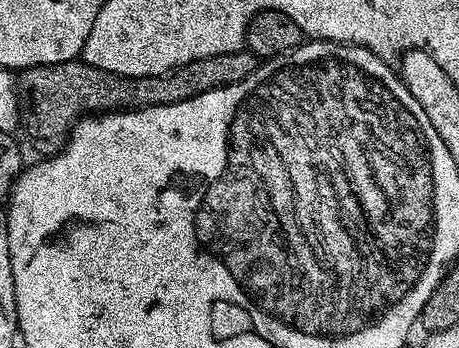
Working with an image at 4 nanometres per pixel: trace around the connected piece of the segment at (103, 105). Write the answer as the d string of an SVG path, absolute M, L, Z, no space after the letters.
M249 49L204 57L188 65L180 65L168 75L124 77L96 69L81 61L68 63L39 63L27 66L27 71L17 72L20 123L26 126L26 135L39 147L43 156L58 154L66 146L71 130L87 113L107 111L139 111L156 105L176 105L200 93L236 85L258 68L260 60Z

